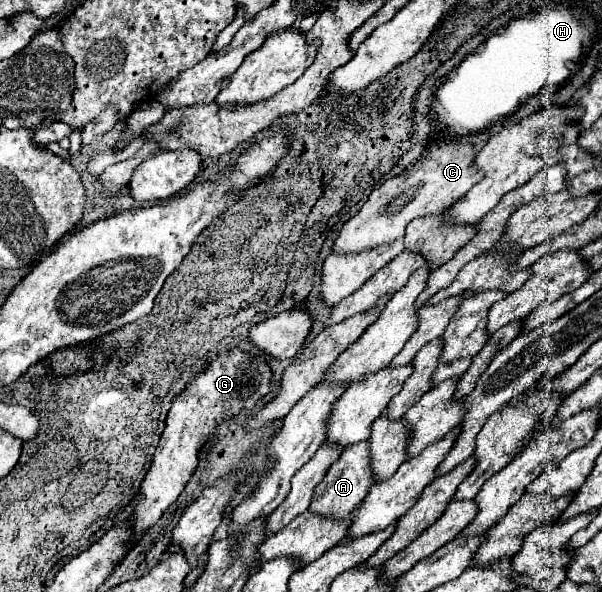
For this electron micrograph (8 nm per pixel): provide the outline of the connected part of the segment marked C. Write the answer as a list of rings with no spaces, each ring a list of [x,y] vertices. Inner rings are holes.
[[[463,142],[441,144],[429,158],[415,162],[405,174],[389,178],[383,186],[369,194],[363,208],[343,224],[339,236],[333,242],[333,254],[359,254],[363,250],[373,250],[375,246],[391,244],[403,238],[405,226],[421,216],[441,214],[451,208],[459,198],[463,198],[483,174],[473,168],[473,146]]]

